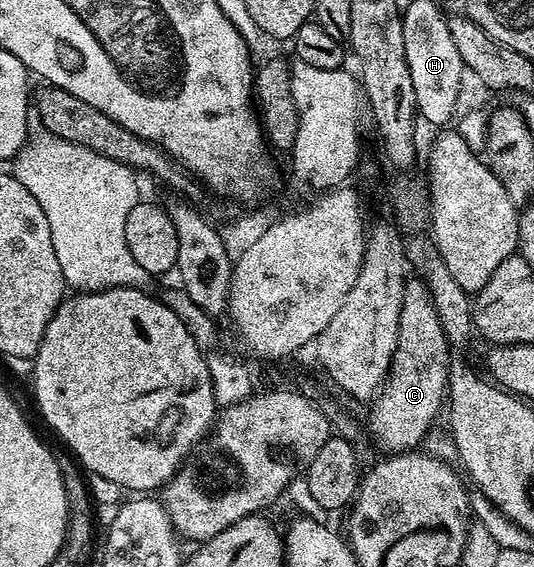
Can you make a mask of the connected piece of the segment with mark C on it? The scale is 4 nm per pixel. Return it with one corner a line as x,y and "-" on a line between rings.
408,278
405,297
401,301
401,321
397,349
391,369
378,397
370,404
366,426
389,453
414,451
427,435
439,410
444,410
447,398
447,378
451,372
453,350
447,343
441,317
423,279

